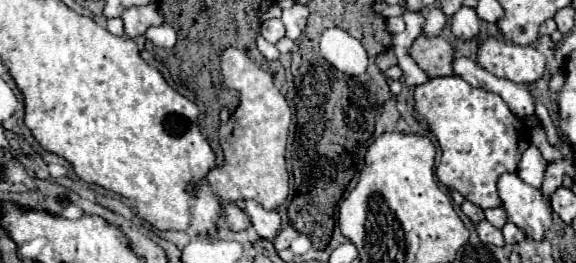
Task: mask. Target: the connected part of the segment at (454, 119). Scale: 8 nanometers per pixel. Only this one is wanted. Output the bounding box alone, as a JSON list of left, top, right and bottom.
[414,77,528,209]

